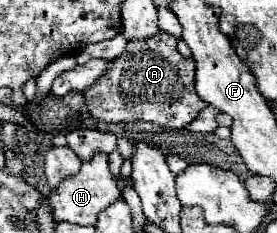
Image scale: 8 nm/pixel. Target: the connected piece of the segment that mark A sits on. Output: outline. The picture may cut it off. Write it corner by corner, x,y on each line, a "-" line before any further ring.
159,33
149,39
129,39
125,53
85,91
89,113
99,121
147,121
169,129
185,129
207,103
193,87
195,63
177,53
177,37

